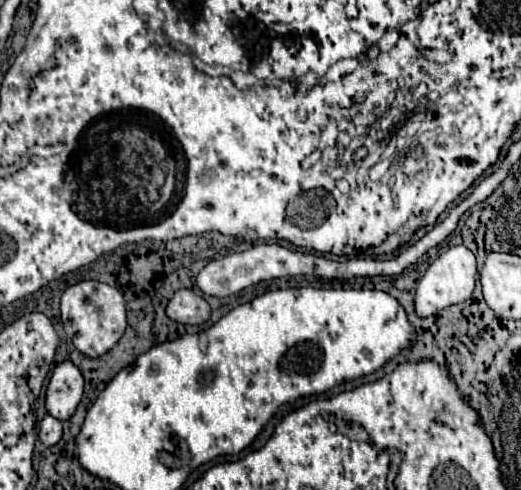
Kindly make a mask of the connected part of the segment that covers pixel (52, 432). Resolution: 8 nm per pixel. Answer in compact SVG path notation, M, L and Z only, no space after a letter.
M45 414L45 418L41 420L39 424L39 440L45 444L45 446L53 446L59 442L63 434L63 426L57 418L53 418L51 414Z

